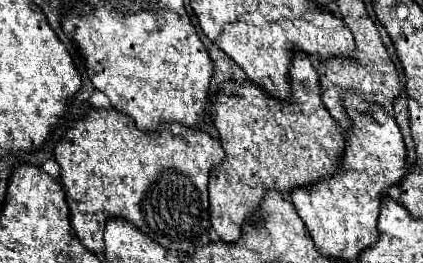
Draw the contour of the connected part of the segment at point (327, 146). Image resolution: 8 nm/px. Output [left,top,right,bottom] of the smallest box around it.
[208,51,344,243]

